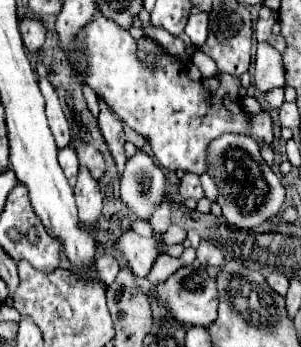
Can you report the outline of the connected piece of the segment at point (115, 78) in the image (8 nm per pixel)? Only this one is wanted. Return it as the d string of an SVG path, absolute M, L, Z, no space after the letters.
M98 16L98 20L84 28L80 48L92 56L92 80L88 80L88 86L102 94L104 102L122 122L148 140L152 158L164 170L204 174L210 142L226 132L250 136L260 146L274 140L272 116L268 112L248 114L244 110L238 94L238 76L218 72L194 82L186 74L186 64L172 54L158 56L154 66L140 62L142 58L130 32L116 28L104 16Z

